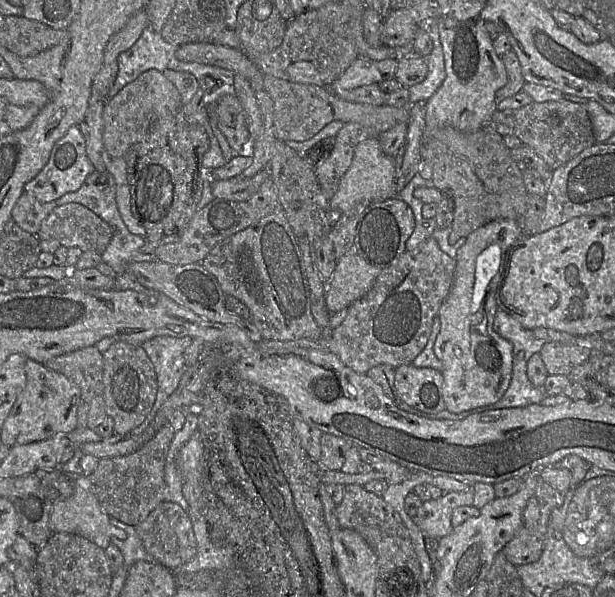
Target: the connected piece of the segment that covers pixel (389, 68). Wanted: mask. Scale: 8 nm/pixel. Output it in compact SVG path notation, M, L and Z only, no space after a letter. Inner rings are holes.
M357 58L328 88L350 90L357 87L370 85L395 77L398 67L398 59L388 58L373 60L369 58Z

